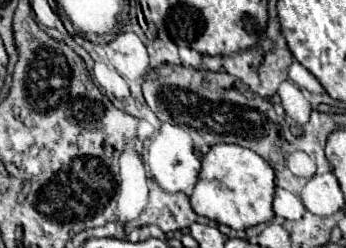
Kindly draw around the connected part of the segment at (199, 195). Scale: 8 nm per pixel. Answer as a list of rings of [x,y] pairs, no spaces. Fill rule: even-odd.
[[[216,144],[202,158],[202,170],[198,184],[190,196],[194,212],[226,224],[234,230],[246,230],[250,226],[274,220],[274,190],[276,176],[272,166],[256,152],[238,144]]]

